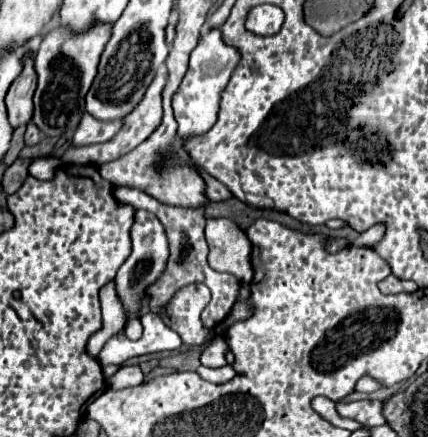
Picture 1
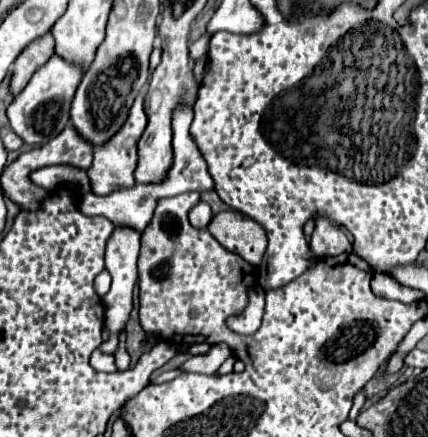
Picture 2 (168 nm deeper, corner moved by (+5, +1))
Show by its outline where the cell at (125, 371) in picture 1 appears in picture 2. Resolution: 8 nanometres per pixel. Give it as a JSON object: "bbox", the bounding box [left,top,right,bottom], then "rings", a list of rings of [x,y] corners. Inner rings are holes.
{"bbox":[113,328,129,370],"rings":[[[124,328],[119,332],[119,346],[117,346],[117,350],[113,352],[113,358],[115,358],[119,370],[127,370],[127,368],[129,368],[129,354],[127,353],[125,342],[126,330]]]}

